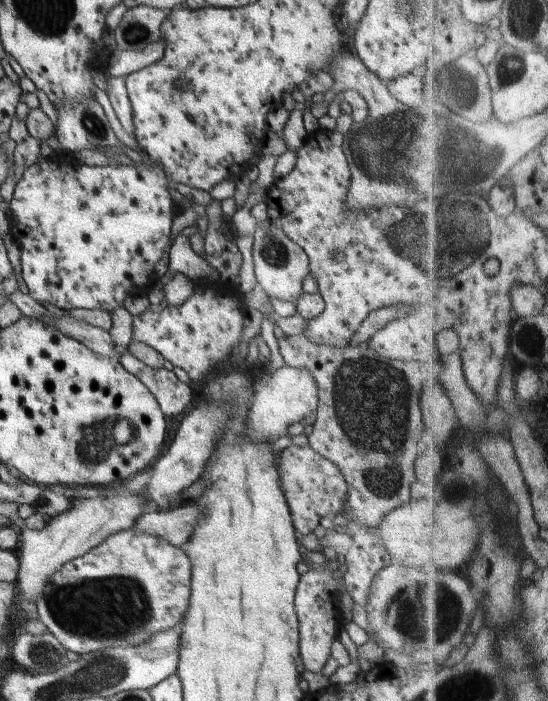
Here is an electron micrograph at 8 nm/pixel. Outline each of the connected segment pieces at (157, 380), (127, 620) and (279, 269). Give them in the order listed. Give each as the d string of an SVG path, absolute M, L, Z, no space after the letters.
M127 350L120 357L122 366L131 372L158 401L162 412L170 418L178 418L178 414L186 412L194 398L192 391L195 387L178 379L172 370L162 368L150 368L140 362L136 356Z
M123 530L109 536L84 556L69 560L48 578L42 596L35 602L38 618L73 657L106 648L140 646L156 632L181 624L191 597L191 568L183 549L168 544L167 540L146 532Z
M270 219L262 221L252 236L252 256L257 284L262 286L269 298L294 304L302 294L303 280L310 273L308 255L301 246L286 236L282 228L272 226Z

